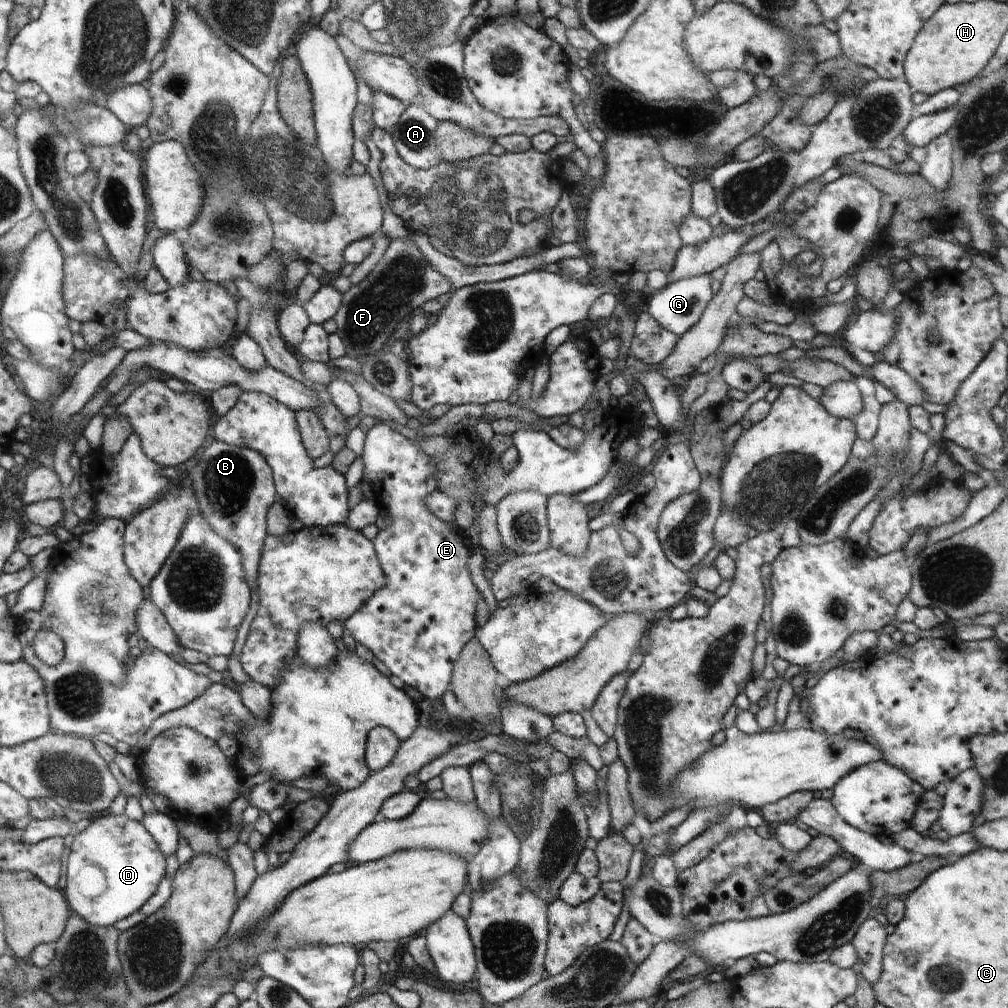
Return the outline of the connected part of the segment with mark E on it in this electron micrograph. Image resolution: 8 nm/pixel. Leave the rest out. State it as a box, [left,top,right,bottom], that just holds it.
[344,421,480,701]

